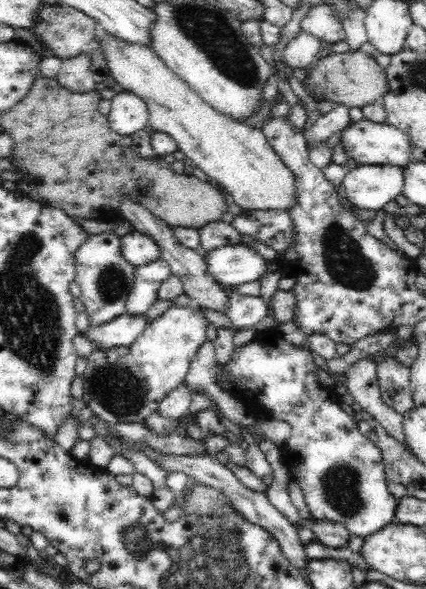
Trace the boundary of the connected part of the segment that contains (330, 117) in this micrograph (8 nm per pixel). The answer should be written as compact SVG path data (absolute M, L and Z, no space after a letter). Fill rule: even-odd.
M336 103L330 112L323 114L309 130L303 132L307 149L312 150L318 144L326 144L332 135L344 131L350 124L348 107L345 104Z

